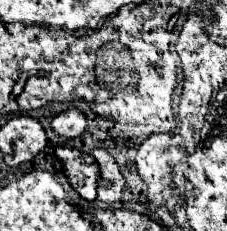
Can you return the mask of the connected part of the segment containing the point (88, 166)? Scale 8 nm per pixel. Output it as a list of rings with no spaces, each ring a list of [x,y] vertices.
[[[56,146],[54,154],[62,162],[64,172],[66,172],[72,188],[84,200],[94,200],[96,188],[98,188],[98,182],[100,182],[96,160],[90,154],[80,152],[76,148],[70,148],[70,146]]]

